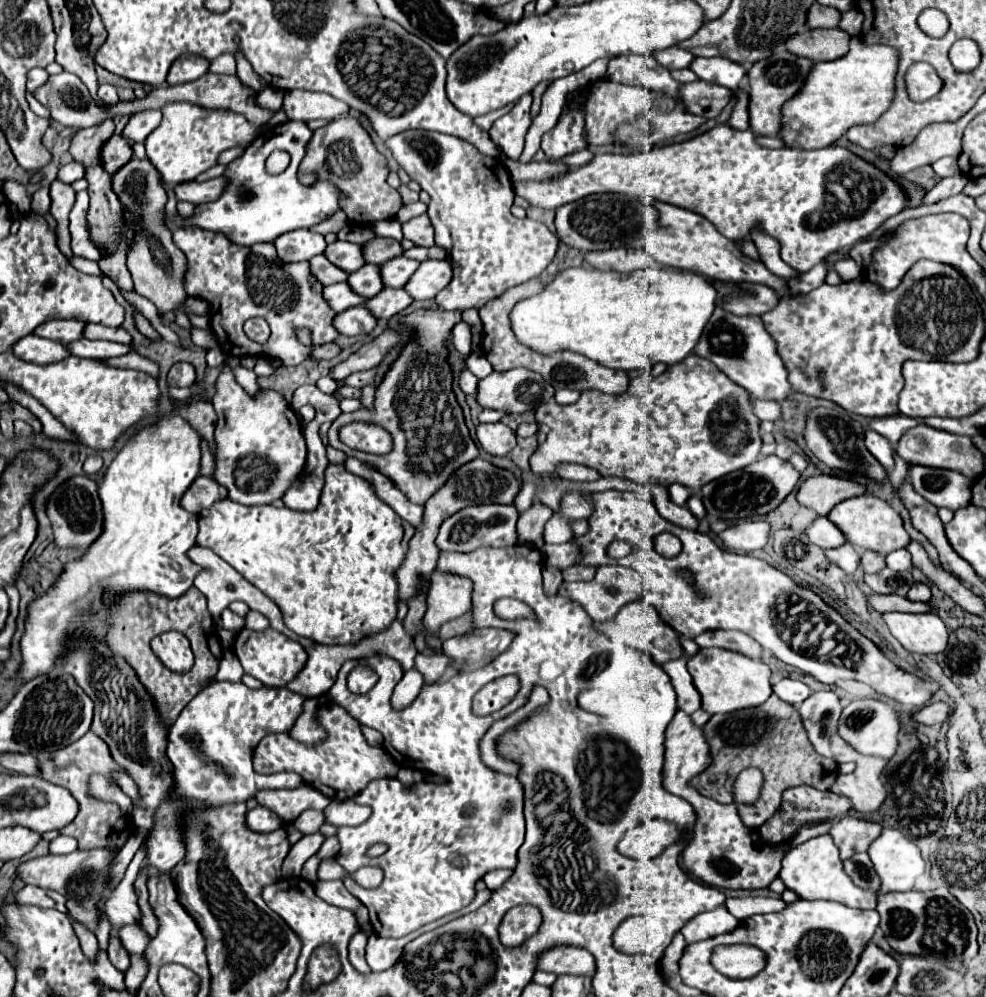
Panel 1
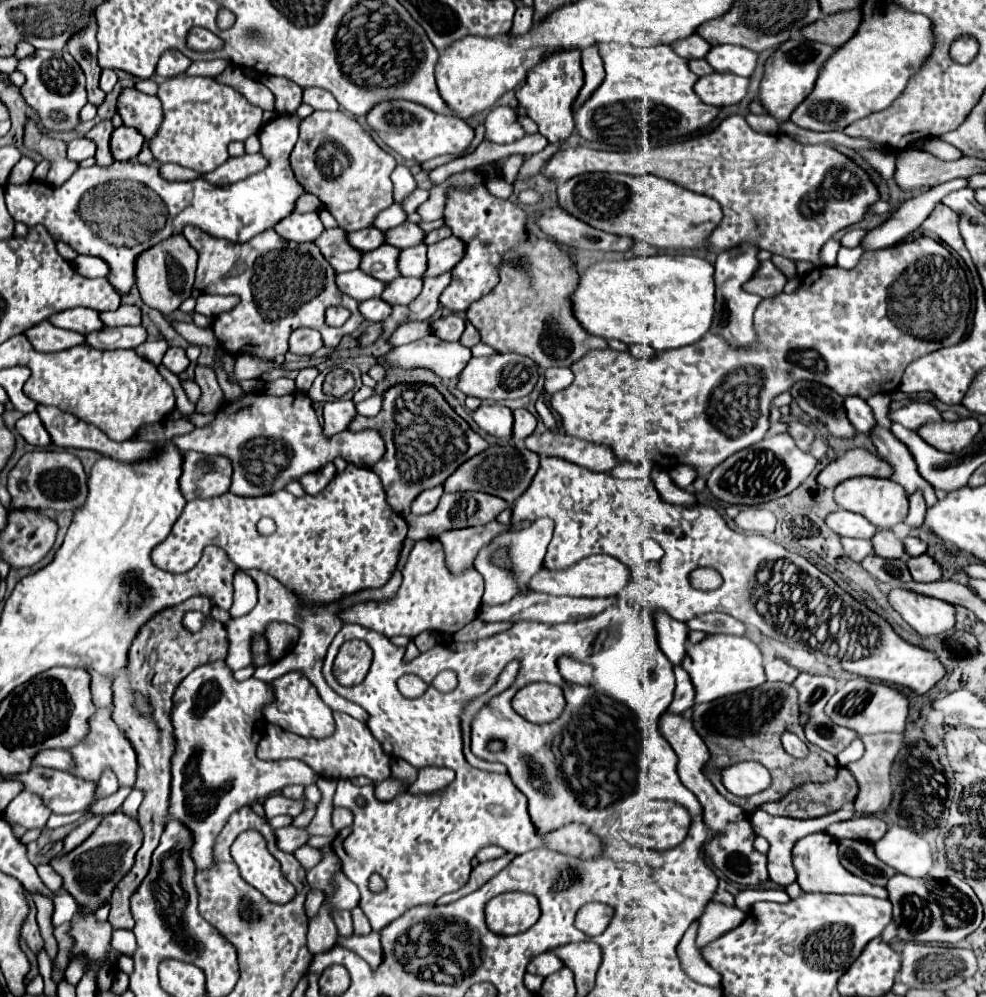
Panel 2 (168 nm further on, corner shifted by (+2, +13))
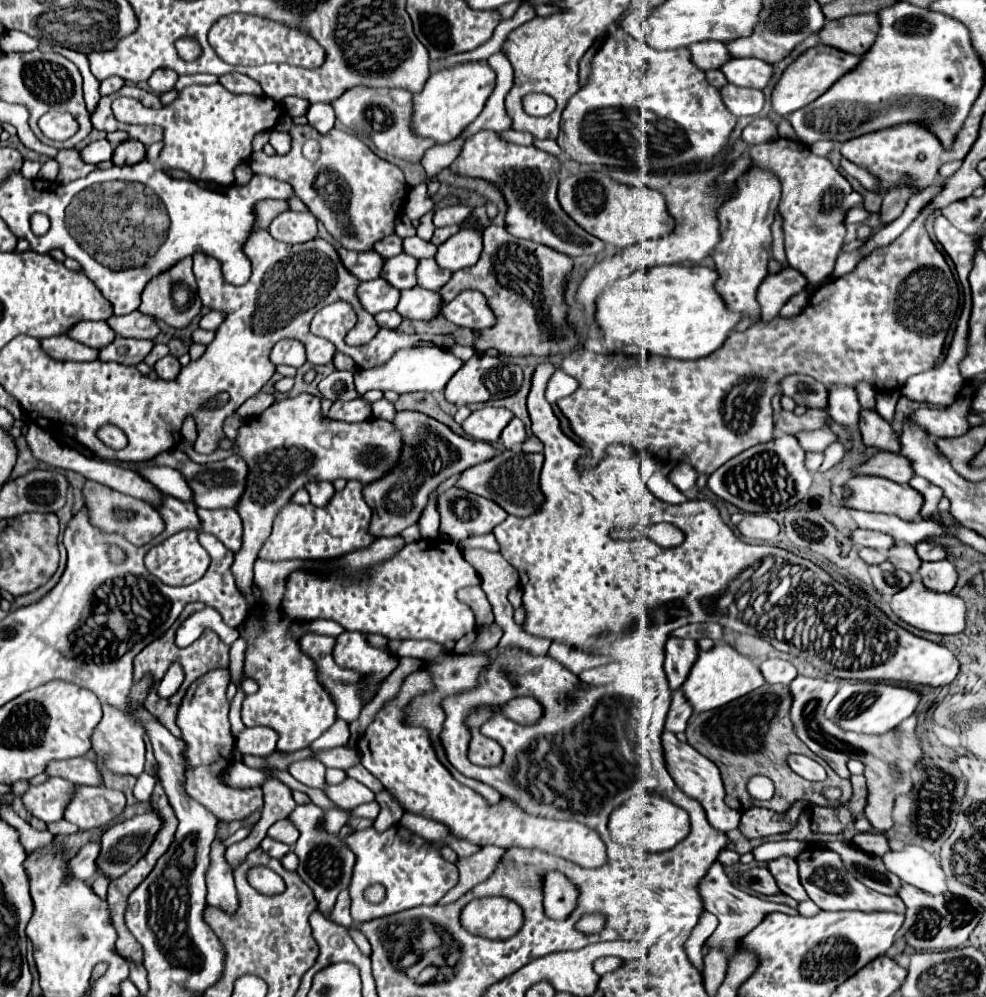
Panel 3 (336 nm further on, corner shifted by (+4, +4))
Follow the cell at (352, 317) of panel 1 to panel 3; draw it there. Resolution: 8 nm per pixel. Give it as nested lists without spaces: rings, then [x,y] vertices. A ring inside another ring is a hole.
[[[393,310],[393,312],[381,312],[375,316],[375,322],[379,328],[397,328],[401,324],[401,316]]]

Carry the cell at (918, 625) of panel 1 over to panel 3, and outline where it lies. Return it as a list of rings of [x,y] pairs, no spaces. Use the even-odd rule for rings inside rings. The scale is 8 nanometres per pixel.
[[[913,580],[905,590],[897,592],[891,598],[891,610],[903,622],[917,630],[935,632],[935,634],[959,634],[965,628],[965,602],[953,594],[937,594],[927,590],[921,580]]]

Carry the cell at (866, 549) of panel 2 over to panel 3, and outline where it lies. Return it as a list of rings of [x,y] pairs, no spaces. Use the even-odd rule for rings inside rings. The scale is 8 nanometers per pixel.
[[[861,548],[861,550],[859,550],[859,558],[861,558],[863,562],[867,562],[867,564],[881,564],[881,562],[887,560],[885,552],[873,550],[873,548]]]

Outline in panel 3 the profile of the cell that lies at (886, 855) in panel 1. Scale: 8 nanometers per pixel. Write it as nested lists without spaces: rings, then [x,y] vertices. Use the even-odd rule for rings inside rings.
[[[905,846],[903,850],[889,850],[881,856],[889,872],[897,874],[903,882],[913,884],[929,894],[947,892],[945,872],[941,870],[937,858],[919,846]]]

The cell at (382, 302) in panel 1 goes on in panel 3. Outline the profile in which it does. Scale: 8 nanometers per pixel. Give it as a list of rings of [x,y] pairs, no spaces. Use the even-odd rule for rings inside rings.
[[[413,286],[401,292],[401,302],[397,304],[397,312],[403,318],[411,320],[429,320],[441,314],[441,296],[437,292]]]

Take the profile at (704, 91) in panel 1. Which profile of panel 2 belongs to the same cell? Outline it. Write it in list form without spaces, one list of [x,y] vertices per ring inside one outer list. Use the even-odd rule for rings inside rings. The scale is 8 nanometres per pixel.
[[[723,73],[701,77],[695,85],[695,93],[701,97],[701,101],[717,107],[741,103],[747,91],[749,91],[749,79],[739,75],[723,75]]]

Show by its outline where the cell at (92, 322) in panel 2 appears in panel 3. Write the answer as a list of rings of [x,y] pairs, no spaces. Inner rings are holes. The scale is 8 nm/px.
[[[93,320],[79,322],[67,332],[67,336],[91,348],[103,348],[115,340],[115,332],[105,322],[93,322]]]

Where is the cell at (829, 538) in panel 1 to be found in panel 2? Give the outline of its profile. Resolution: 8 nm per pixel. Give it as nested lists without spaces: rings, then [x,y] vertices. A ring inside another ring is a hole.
[[[839,509],[827,517],[827,525],[843,535],[843,537],[859,537],[859,539],[871,539],[877,533],[877,527],[869,523],[863,515]]]

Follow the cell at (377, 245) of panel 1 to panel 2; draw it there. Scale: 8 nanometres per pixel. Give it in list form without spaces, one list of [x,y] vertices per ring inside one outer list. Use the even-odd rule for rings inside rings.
[[[405,221],[399,227],[393,227],[387,231],[387,243],[389,245],[421,245],[425,237],[425,231],[417,225],[417,223],[409,223]]]

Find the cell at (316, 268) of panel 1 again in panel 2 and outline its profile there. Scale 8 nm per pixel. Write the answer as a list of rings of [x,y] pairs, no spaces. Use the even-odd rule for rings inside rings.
[[[341,227],[335,229],[325,229],[321,237],[315,241],[321,249],[321,253],[331,261],[331,265],[341,273],[341,271],[355,271],[359,269],[363,251],[355,249],[347,241],[347,233]]]

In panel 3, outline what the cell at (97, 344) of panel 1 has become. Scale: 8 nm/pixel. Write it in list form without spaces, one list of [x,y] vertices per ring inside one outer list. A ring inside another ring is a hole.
[[[117,336],[109,346],[99,350],[99,358],[105,362],[119,362],[119,364],[139,364],[151,352],[151,340],[135,340],[135,338],[121,338]]]

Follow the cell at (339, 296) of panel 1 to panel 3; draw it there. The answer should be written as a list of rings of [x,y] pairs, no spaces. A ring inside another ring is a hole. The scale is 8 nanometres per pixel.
[[[375,278],[357,286],[357,298],[369,314],[377,314],[383,310],[395,310],[399,302],[399,290],[389,286],[383,278]]]

